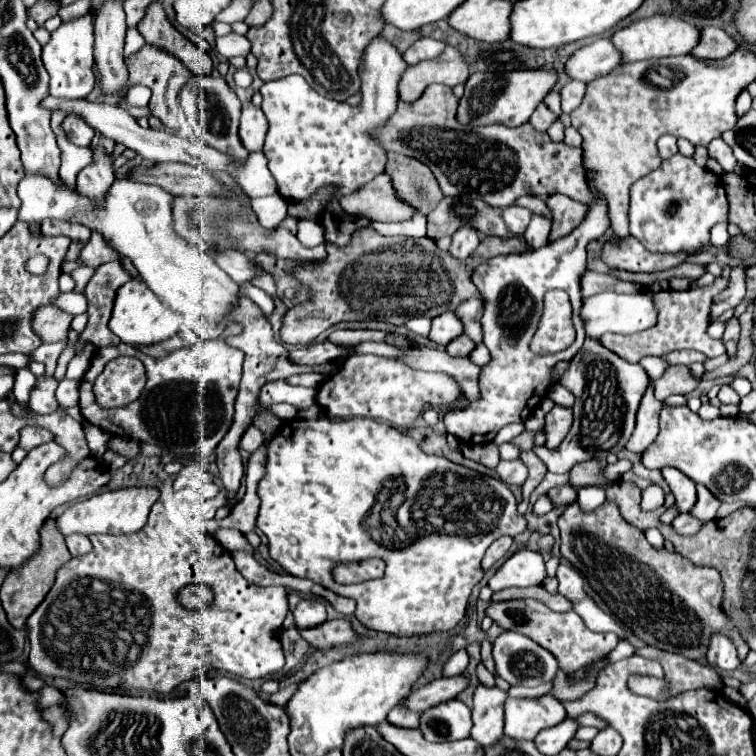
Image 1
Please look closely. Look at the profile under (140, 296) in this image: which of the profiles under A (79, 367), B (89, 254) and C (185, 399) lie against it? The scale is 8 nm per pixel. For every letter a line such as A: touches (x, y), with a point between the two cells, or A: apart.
A: apart
B: apart
C: touches (128, 344)

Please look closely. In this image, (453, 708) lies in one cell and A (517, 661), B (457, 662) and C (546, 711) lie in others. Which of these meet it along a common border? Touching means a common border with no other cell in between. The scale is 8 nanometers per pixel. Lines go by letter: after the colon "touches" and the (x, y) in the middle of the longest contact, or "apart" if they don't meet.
A: apart
B: apart
C: apart

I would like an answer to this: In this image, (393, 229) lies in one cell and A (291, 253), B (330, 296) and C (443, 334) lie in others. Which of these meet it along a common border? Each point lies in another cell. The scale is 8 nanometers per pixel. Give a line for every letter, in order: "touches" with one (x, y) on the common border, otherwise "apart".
A: apart
B: touches (395, 235)
C: apart

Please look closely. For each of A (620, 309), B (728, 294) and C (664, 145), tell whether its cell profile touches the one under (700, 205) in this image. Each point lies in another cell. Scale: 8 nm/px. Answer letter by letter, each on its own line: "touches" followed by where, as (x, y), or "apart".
A: apart
B: apart
C: touches (671, 157)

